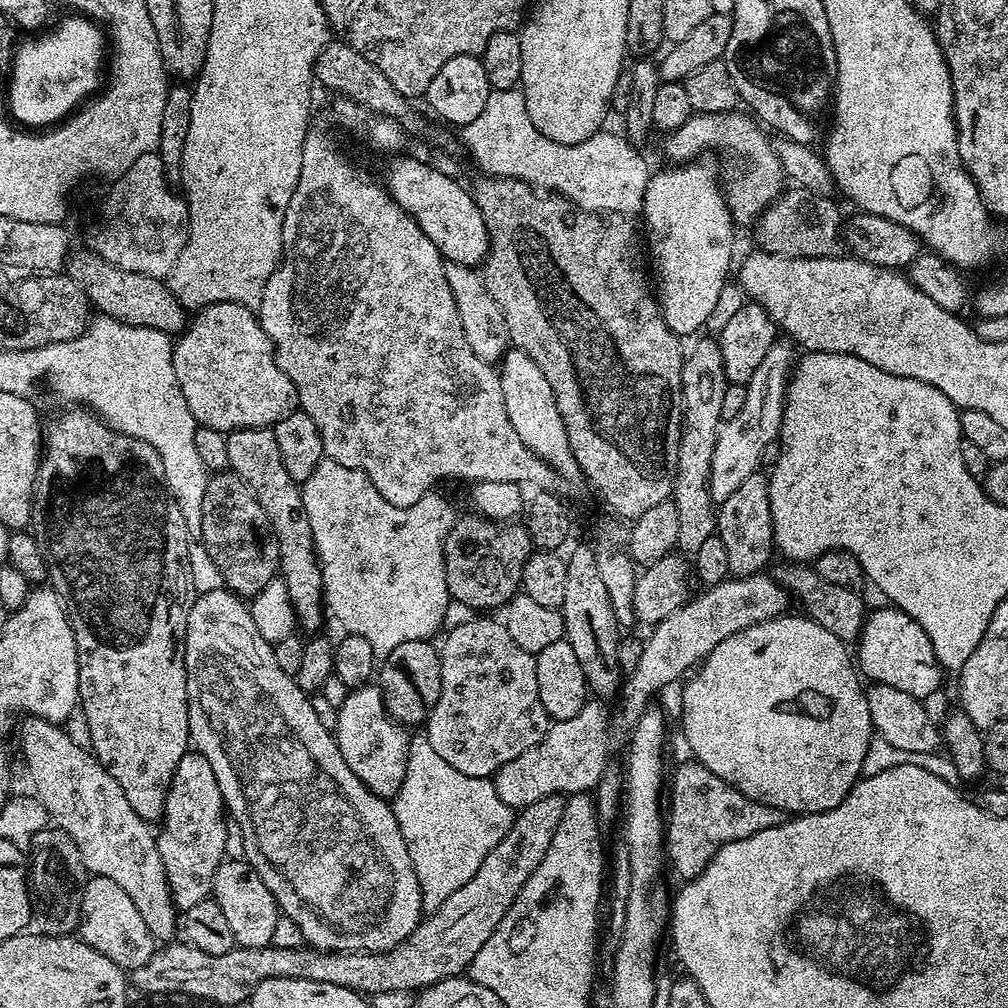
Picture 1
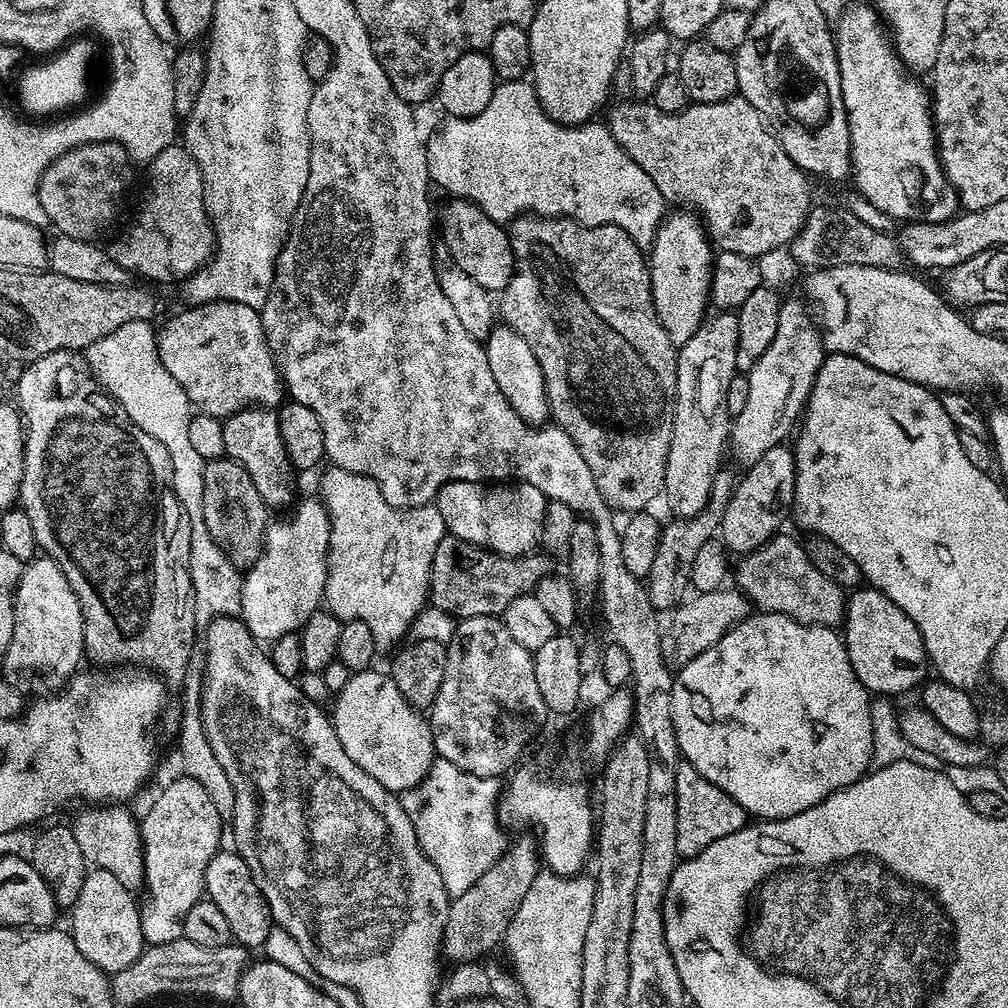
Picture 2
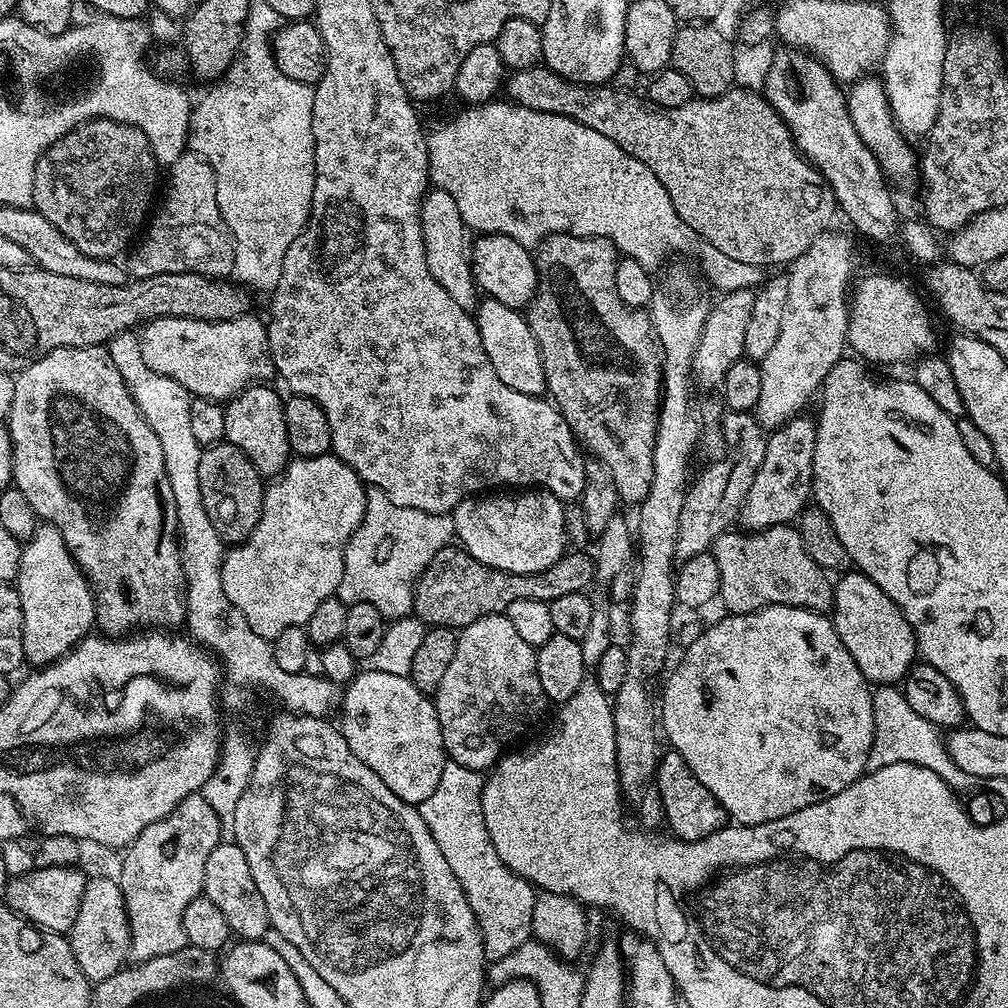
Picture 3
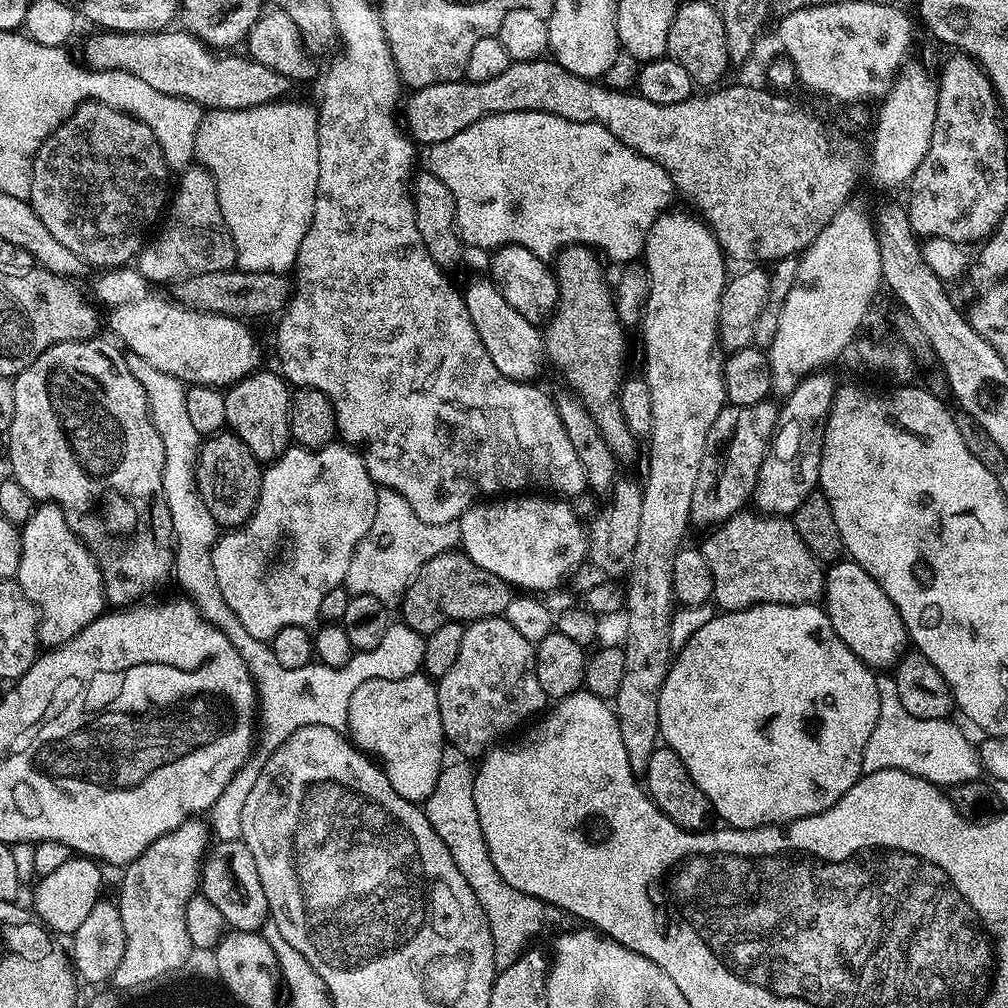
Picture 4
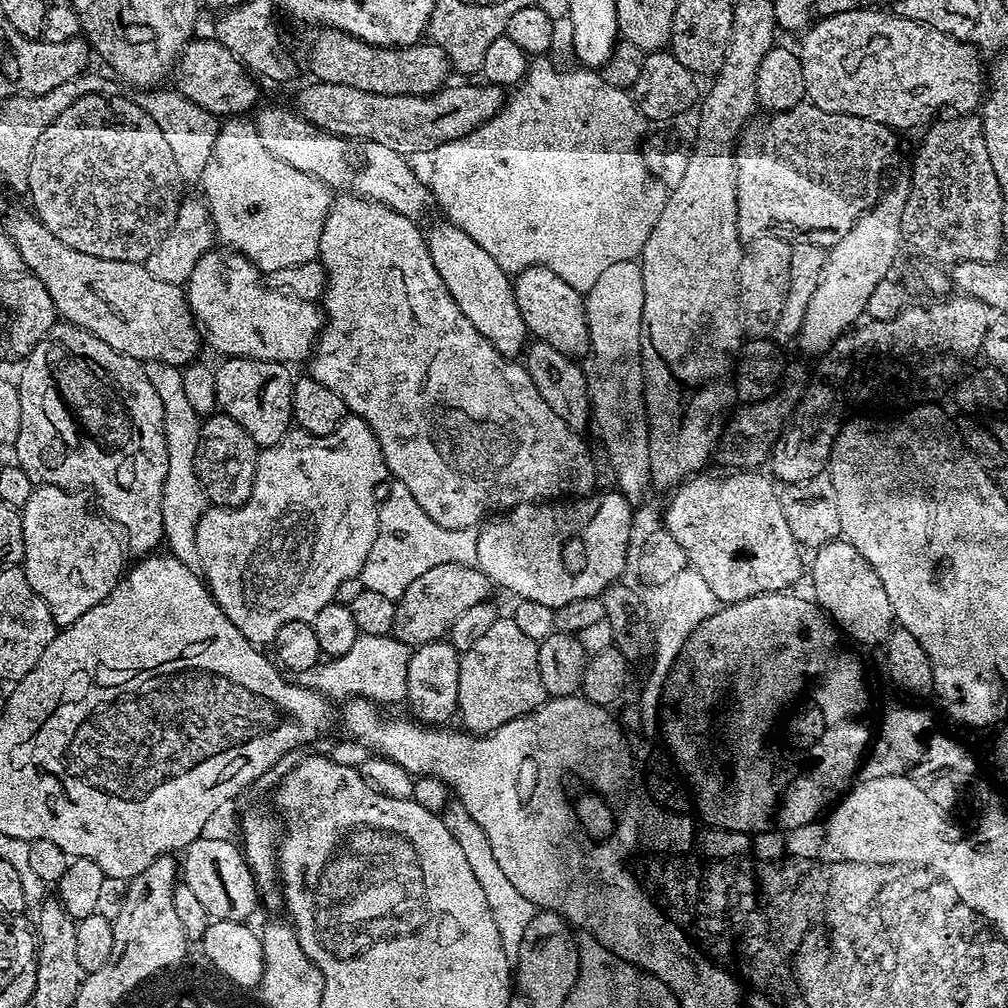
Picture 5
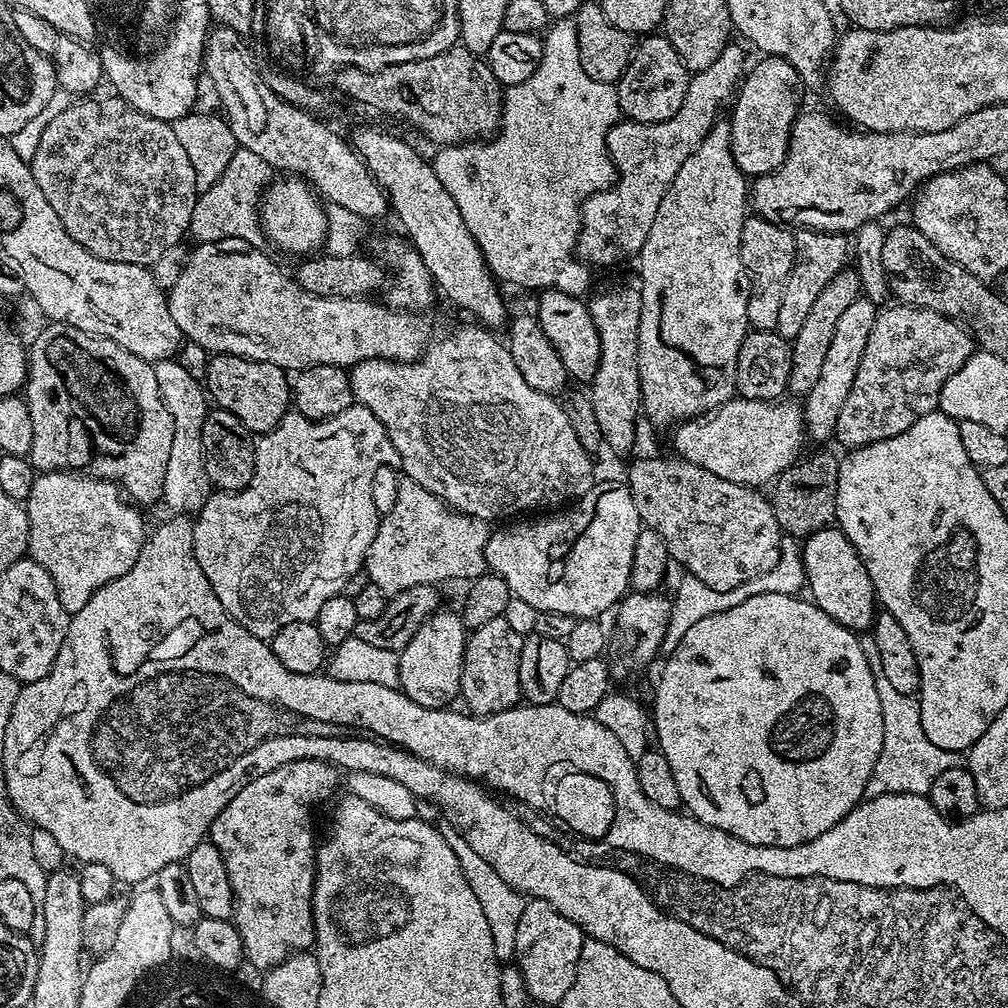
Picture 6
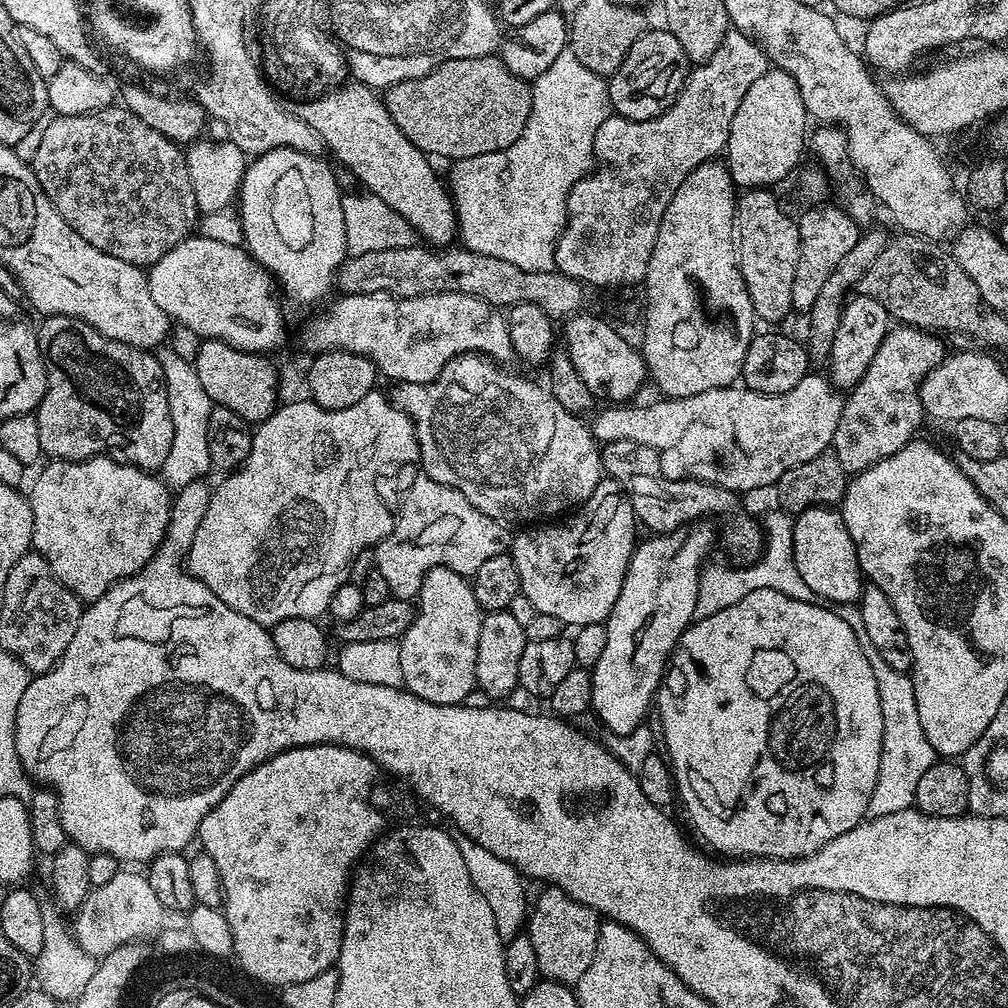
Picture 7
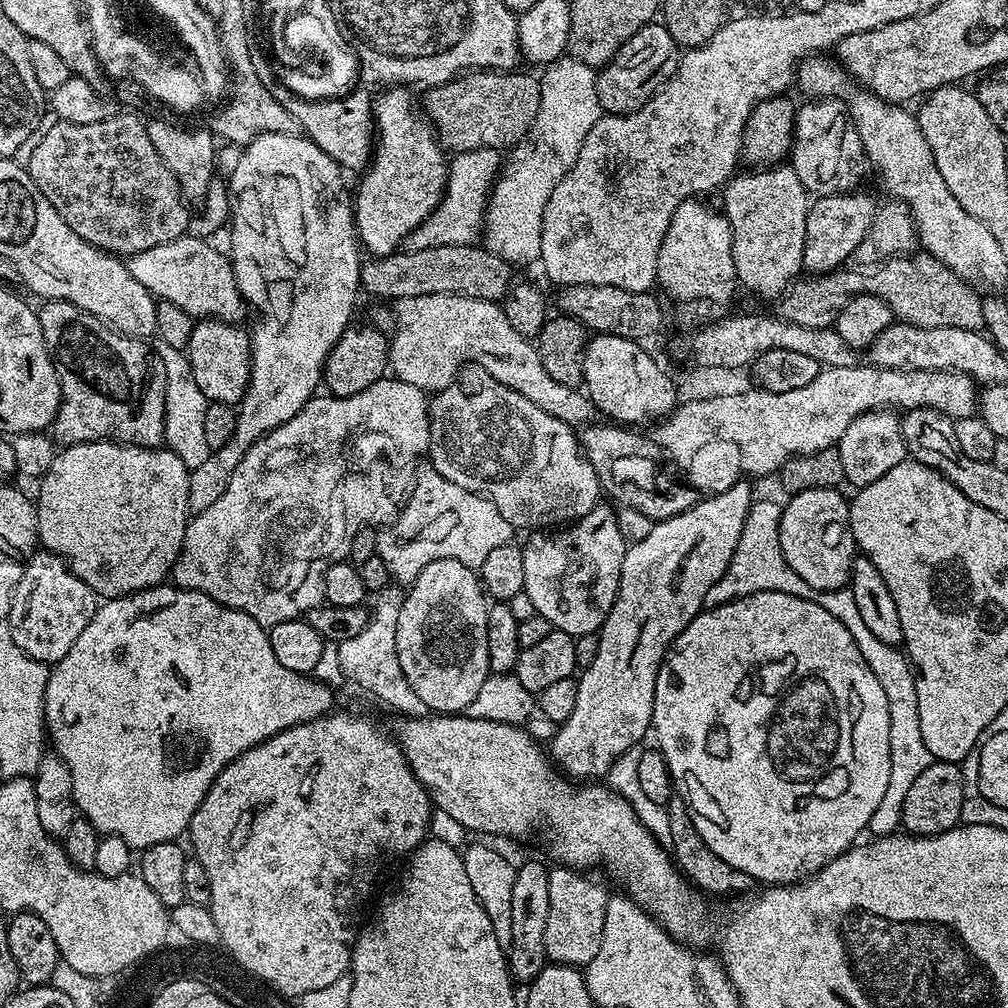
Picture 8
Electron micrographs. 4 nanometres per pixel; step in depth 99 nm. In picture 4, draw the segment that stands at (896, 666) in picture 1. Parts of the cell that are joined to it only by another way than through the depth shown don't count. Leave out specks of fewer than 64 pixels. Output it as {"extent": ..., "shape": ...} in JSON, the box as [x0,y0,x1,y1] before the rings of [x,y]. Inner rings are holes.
{"extent":[822,558,909,670],"shape":[[[841,558],[827,569],[822,604],[838,638],[842,638],[854,655],[873,670],[891,669],[909,647],[908,631],[894,602],[886,598],[886,590],[882,590],[882,586],[851,558]]]}

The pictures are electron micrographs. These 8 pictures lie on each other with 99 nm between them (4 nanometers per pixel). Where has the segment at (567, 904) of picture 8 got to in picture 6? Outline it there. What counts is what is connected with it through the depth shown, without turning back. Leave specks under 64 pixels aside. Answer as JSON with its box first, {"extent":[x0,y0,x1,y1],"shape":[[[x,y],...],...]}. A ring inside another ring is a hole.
{"extent":[514,899,586,1005],"shape":[[[529,899],[522,910],[522,918],[518,918],[518,938],[516,939],[516,951],[514,953],[514,964],[520,968],[525,978],[526,990],[529,991],[531,999],[537,1004],[559,1005],[560,1000],[566,997],[566,992],[573,986],[576,976],[576,965],[586,937],[584,931],[566,914],[558,914],[554,906],[545,900]]]}

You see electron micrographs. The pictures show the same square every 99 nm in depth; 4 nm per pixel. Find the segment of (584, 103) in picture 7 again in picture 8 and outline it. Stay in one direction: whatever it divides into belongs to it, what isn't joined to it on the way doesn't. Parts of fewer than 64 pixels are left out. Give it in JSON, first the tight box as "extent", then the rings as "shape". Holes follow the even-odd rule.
{"extent":[483,58,602,266],"shape":[[[561,58],[547,65],[543,72],[544,76],[539,77],[538,118],[534,118],[527,136],[507,153],[484,214],[483,247],[513,266],[541,259],[542,228],[550,194],[554,194],[554,186],[574,166],[586,134],[594,130],[602,115],[596,89],[597,73],[590,66]]]}

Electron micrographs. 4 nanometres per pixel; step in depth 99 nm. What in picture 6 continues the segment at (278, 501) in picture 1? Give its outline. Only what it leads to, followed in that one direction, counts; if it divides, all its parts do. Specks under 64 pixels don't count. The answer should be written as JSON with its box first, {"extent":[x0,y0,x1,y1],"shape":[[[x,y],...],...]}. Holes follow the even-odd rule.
{"extent":[206,354,292,434],"shape":[[[216,354],[209,359],[206,392],[215,407],[225,408],[234,414],[234,418],[238,418],[238,422],[242,422],[242,426],[252,434],[274,430],[292,404],[289,373],[270,362],[258,362],[241,356]]]}

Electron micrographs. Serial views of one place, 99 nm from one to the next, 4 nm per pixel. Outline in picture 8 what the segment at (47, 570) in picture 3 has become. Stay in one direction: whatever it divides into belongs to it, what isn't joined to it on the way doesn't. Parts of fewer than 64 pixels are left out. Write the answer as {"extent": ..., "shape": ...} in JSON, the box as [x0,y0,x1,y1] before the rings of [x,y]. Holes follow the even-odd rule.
{"extent":[34,440,190,600],"shape":[[[91,440],[85,444],[69,444],[61,447],[56,453],[54,462],[50,462],[50,470],[46,470],[46,474],[39,477],[40,493],[34,496],[39,543],[55,556],[61,556],[67,562],[68,569],[78,578],[82,578],[82,582],[86,582],[86,586],[90,586],[90,590],[104,600],[115,600],[117,596],[130,596],[133,592],[140,592],[144,588],[154,588],[158,584],[165,583],[176,565],[176,560],[180,557],[184,535],[188,529],[189,471],[190,469],[182,462],[182,458],[178,458],[178,454],[174,454],[166,446],[139,448],[133,444],[118,444],[115,440]]]}

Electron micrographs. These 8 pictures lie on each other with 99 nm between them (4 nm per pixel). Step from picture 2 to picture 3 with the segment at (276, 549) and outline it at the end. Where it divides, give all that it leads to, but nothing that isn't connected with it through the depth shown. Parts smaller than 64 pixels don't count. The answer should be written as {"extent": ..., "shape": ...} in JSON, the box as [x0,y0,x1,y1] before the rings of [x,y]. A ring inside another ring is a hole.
{"extent":[222,454,366,642],"shape":[[[331,454],[293,459],[265,487],[258,526],[243,544],[227,549],[222,566],[222,586],[232,605],[242,610],[254,634],[271,642],[282,630],[307,624],[324,599],[337,595],[344,569],[344,547],[360,522],[365,495],[366,485],[359,474]]]}

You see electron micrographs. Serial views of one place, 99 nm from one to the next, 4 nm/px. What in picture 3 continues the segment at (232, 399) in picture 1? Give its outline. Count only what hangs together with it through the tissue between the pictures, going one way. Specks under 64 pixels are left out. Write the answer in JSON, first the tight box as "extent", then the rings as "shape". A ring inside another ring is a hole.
{"extent":[139,314,274,402],"shape":[[[256,314],[229,320],[167,316],[147,321],[139,337],[146,366],[166,378],[174,378],[178,386],[202,400],[227,402],[244,389],[271,381],[274,376],[272,356],[268,353],[268,330],[265,321]]]}

